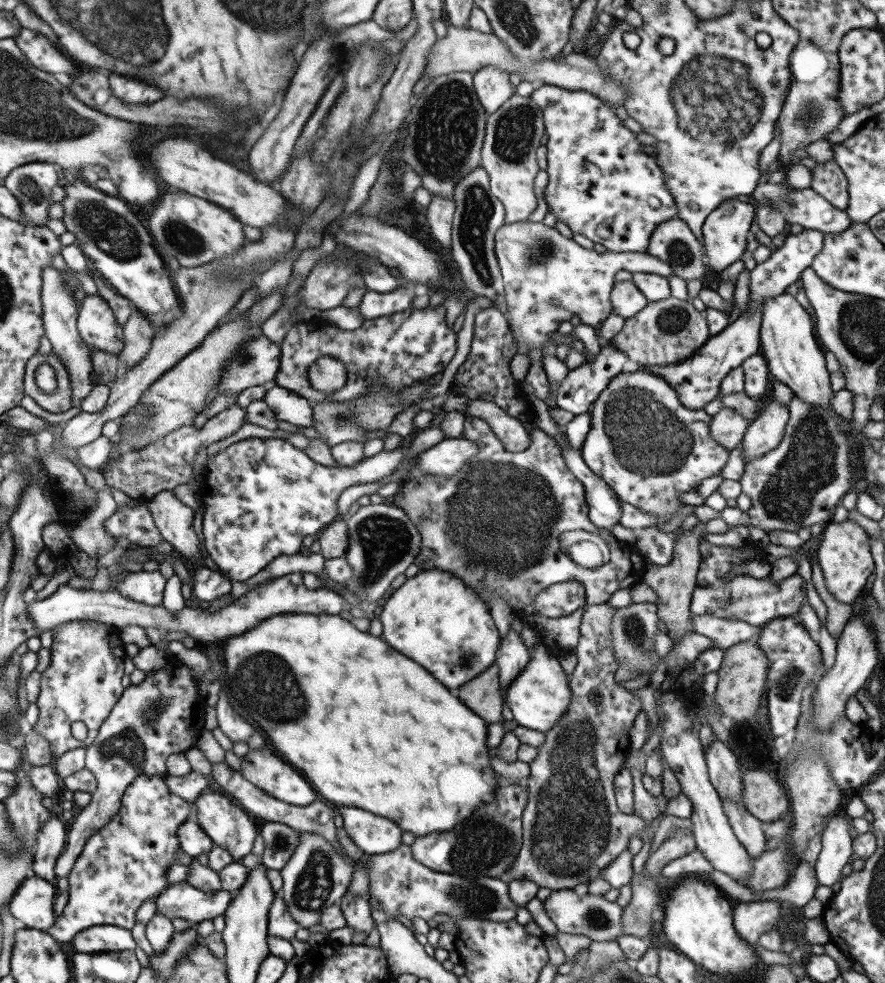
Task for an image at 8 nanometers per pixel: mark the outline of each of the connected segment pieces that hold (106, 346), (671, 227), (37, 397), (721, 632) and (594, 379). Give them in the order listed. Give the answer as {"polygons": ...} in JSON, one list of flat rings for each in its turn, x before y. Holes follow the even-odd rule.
{"polygons":[[[97,294,83,297,76,316,76,329,81,340,96,351,117,354,123,349,122,326]],[[676,217,655,226,645,252,667,262,673,275,683,280,699,279,704,273,704,250,693,232]],[[52,352,50,354,35,354,25,363,25,372,23,377,23,394,33,399,33,402,51,414,59,414,71,408,71,383,69,383,69,375,65,365],[39,364,49,365,55,371,55,379,57,379,57,388,51,394,43,394,37,386,33,375,35,368]],[[710,614,691,616,690,626,692,633,707,636,713,641,713,647,726,649,727,647,744,641,752,640,757,636,760,628,743,621,724,621]],[[610,341,601,342,601,350,590,364,583,363,579,368,568,370,557,388,555,402,561,410,573,415,583,414,603,388,617,376,627,362,627,356,615,351]]]}

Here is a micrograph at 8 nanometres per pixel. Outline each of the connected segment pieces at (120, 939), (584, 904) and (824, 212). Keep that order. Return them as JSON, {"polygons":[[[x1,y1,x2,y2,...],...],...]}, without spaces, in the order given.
{"polygons":[[[111,925,91,926,73,935,70,940,75,953,107,953,133,951,136,944,129,930]],[[556,889,551,891,547,898,542,901,545,914,559,932,581,935,585,938,603,942,617,940,621,932,622,907,616,901,607,901,601,895,585,894,577,896,573,889]],[[766,181,761,185,757,185,749,197,753,206,766,205,780,213,787,226,797,224,804,229,819,230,823,233,838,233,847,229,851,224,844,211,834,208,811,187,795,190,787,187,783,181,780,183]]]}

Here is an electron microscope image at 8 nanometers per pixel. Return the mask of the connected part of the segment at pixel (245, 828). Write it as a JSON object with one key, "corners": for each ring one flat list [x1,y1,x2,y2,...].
{"corners":[[207,787,193,800,193,803,196,808,195,822,216,846,229,852,233,861,240,862,245,854,251,852,251,846,253,846,253,841,258,834,259,822,241,809,230,797]]}

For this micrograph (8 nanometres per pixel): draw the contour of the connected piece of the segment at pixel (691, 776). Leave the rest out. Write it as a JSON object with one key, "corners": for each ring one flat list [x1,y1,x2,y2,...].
{"corners":[[674,690,658,691,663,719,657,749,661,751,663,760,667,762,667,766,675,775,680,792,691,802,692,809,689,820,692,822,691,832,693,841,695,841,695,849,703,854,703,858,711,864,713,870,719,870,719,872,727,874,731,880,735,880,737,884,747,887,747,878,751,874,752,857,737,841,731,825,723,813,721,799,709,782,704,754,697,734,699,728,691,726,691,719,685,714,684,698,681,695,677,695]]}

